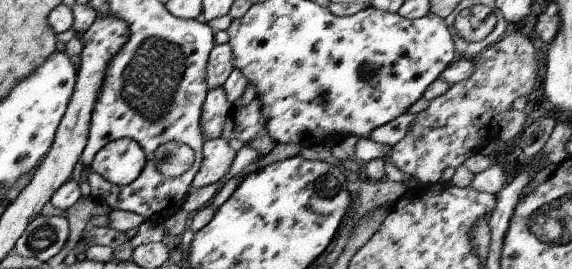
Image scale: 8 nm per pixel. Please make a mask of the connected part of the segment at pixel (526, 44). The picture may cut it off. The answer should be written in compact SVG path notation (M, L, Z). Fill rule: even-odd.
M519 29L501 39L499 43L486 47L473 59L476 61L476 70L471 77L453 84L444 95L432 99L429 107L416 115L407 135L392 147L390 162L403 173L422 182L422 185L438 185L445 169L457 169L472 155L483 153L487 142L499 139L499 123L505 113L509 115L509 111L513 109L513 101L531 93L537 79L536 54L531 37L527 37Z

